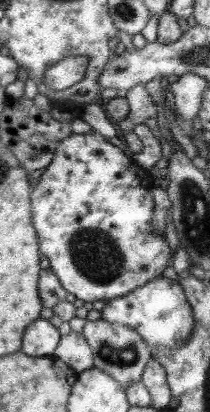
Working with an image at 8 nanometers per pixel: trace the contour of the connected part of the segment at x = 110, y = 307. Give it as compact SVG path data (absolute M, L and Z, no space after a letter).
M163 276L150 280L144 286L138 286L126 296L110 299L101 310L102 320L130 326L147 343L151 351L161 347L168 351L182 347L187 339L191 338L194 330L192 316L194 313L186 300L182 285Z

